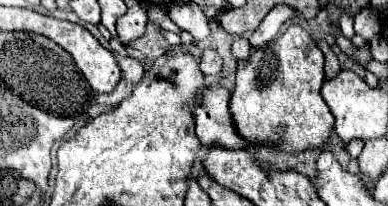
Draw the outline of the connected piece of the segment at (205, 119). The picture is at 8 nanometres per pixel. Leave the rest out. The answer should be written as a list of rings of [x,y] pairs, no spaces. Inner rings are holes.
[[[225,87],[203,89],[203,103],[195,109],[197,137],[203,147],[223,145],[227,149],[247,149],[251,143],[243,139],[229,111],[231,91]]]

